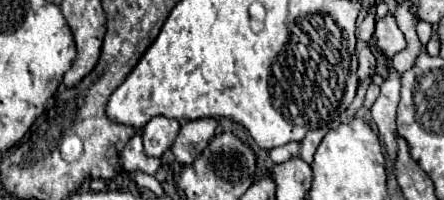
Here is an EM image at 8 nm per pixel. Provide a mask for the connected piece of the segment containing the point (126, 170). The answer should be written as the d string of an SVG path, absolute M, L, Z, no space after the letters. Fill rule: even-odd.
M135 135L129 139L129 143L123 147L121 153L123 172L121 175L125 181L131 181L131 171L143 171L147 175L155 175L162 165L160 158L148 157L143 151L141 135Z

